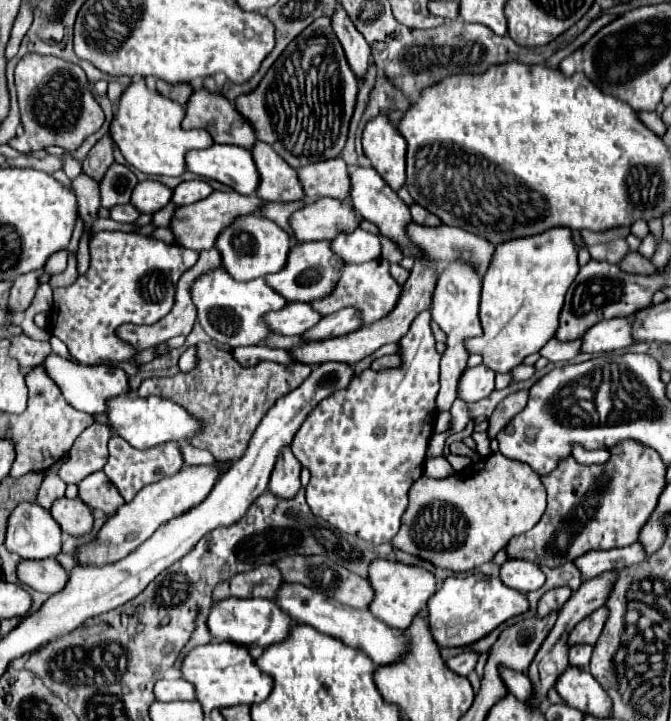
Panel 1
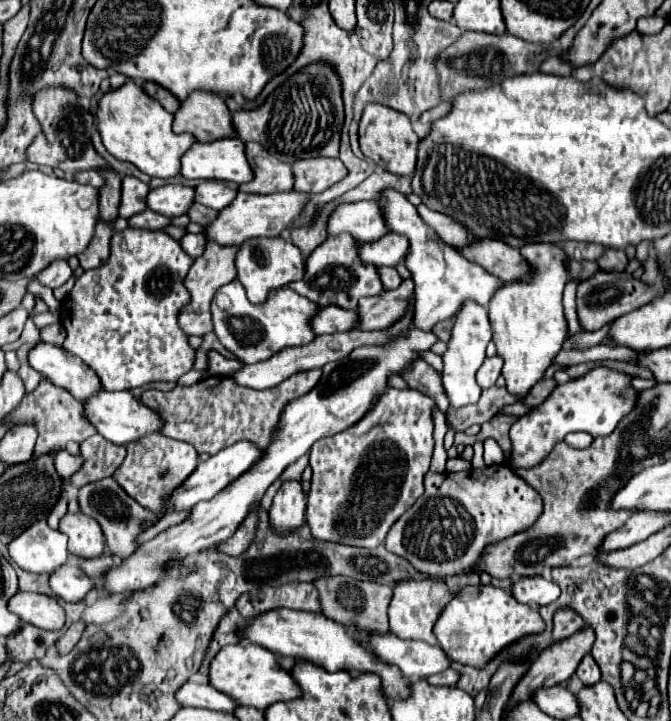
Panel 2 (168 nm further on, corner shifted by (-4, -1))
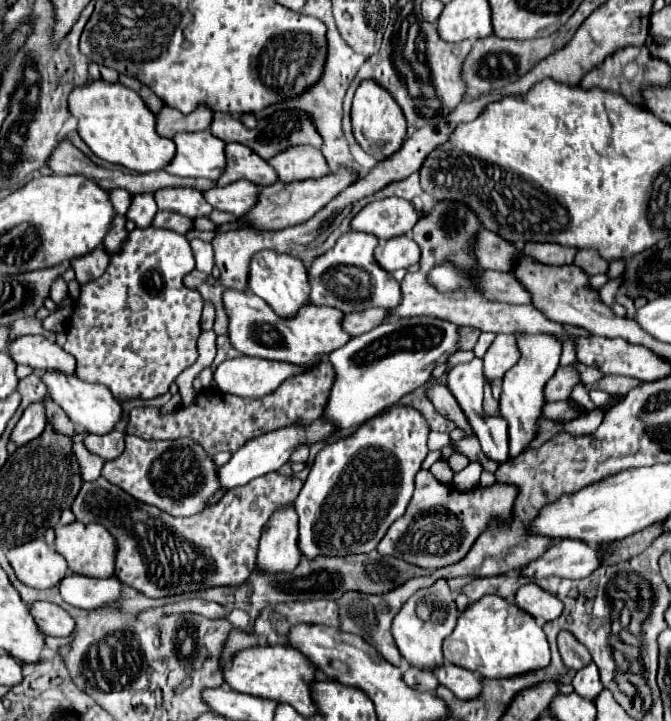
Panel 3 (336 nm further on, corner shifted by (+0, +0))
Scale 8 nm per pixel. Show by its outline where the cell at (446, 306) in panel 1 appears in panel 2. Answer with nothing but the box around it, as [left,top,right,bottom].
[443,305,491,407]

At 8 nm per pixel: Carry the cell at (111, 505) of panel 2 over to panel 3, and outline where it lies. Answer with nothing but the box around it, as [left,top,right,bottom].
[71,472,303,598]

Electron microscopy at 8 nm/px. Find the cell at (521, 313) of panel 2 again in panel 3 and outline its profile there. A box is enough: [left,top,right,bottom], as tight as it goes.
[501,334,561,459]

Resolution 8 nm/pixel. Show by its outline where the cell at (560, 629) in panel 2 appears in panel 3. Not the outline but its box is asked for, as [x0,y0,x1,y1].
[557,630,591,672]

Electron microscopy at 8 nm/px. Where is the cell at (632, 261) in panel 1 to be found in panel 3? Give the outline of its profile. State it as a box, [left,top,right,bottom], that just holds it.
[575,250,609,276]

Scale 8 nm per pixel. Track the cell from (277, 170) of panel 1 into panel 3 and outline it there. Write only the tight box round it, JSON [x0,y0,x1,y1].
[217,142,277,186]

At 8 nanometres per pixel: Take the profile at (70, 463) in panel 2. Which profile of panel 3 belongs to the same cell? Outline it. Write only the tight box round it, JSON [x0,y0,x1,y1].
[73,434,103,480]

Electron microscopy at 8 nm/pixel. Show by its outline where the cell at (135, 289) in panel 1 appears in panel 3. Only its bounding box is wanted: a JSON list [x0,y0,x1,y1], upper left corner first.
[65,228,203,402]

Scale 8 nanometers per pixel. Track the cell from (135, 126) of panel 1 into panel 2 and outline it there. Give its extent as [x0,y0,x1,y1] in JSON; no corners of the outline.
[97,81,195,177]

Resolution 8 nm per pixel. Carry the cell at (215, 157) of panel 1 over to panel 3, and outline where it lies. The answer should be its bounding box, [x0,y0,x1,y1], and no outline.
[165,130,227,180]

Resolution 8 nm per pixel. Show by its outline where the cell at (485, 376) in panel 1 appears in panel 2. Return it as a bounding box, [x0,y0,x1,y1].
[477,355,503,389]

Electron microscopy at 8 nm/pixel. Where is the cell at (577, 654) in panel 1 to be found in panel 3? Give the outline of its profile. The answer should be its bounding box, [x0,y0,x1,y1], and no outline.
[573,662,603,700]

